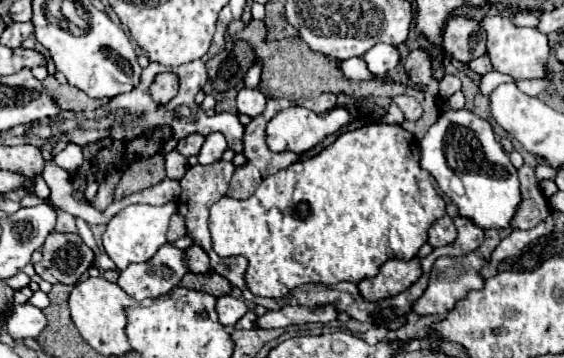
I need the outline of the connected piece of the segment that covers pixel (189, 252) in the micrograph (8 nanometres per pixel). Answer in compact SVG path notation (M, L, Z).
M190 245L186 251L184 251L184 257L186 257L186 267L190 273L206 273L210 271L210 259L206 255L206 251L200 247L200 245Z

